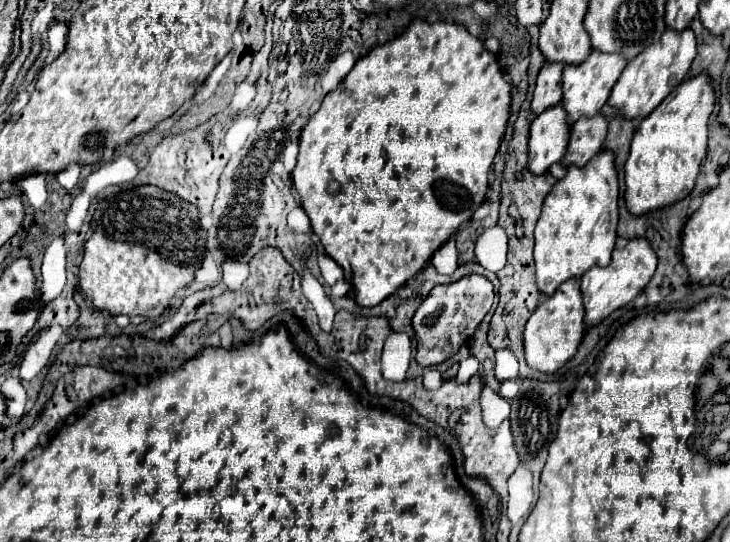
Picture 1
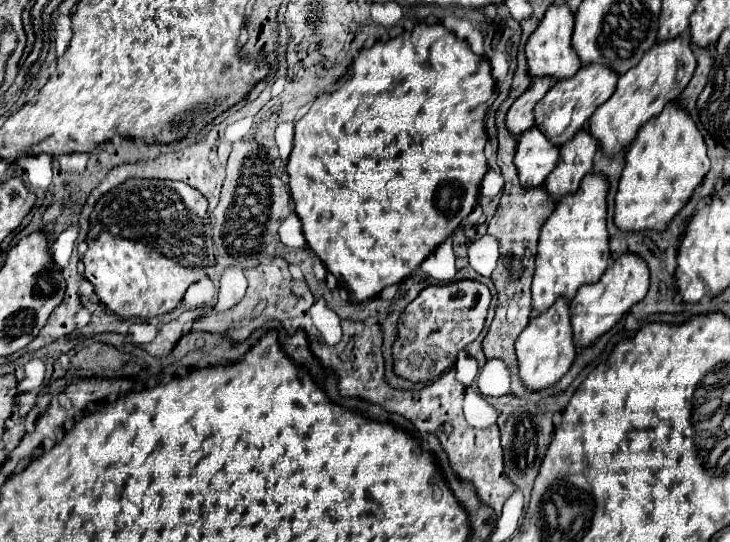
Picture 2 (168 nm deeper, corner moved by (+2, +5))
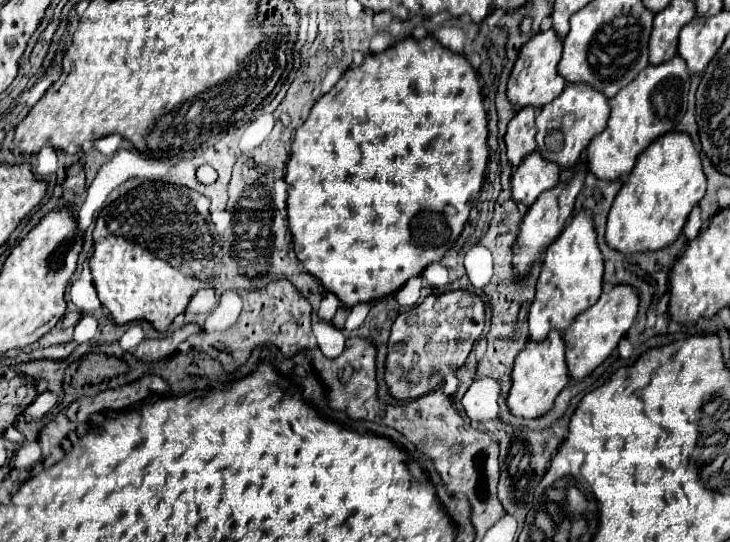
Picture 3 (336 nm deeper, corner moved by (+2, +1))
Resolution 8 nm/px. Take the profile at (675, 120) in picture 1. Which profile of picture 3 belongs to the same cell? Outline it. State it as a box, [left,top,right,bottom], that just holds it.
[606,130,706,252]

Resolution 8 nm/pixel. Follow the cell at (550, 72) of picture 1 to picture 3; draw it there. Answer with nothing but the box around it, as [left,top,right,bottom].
[504,106,536,166]

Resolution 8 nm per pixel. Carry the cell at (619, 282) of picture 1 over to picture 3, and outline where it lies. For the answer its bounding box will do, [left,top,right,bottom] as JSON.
[564,284,640,380]

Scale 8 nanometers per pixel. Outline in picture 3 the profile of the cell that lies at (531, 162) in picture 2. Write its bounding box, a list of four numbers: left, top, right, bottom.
[512,152,560,204]

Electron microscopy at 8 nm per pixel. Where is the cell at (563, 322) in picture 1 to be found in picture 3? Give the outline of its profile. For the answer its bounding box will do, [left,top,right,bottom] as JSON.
[508,330,568,418]

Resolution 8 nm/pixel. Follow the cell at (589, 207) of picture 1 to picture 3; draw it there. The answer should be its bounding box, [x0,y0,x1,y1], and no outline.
[530,210,604,340]

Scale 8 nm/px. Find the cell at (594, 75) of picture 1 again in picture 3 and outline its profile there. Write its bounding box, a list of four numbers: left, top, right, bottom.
[536,82,610,168]

